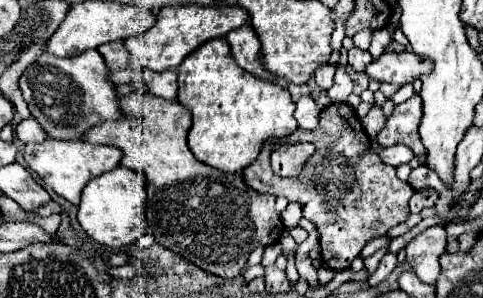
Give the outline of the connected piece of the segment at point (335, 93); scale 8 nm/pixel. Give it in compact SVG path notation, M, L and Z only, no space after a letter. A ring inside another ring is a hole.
M342 47L338 61L339 66L335 72L335 82L333 82L333 86L327 90L327 96L329 96L331 102L345 102L347 96L353 92L353 82L351 82L351 78L347 76L345 68L348 64L347 53L347 50Z

